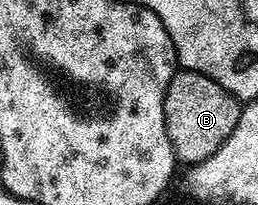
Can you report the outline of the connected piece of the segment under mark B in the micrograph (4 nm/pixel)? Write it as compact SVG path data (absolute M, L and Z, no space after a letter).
M191 69L175 72L164 95L164 123L172 151L183 166L193 167L208 159L236 131L236 123L242 114L242 105L220 83L208 79Z

